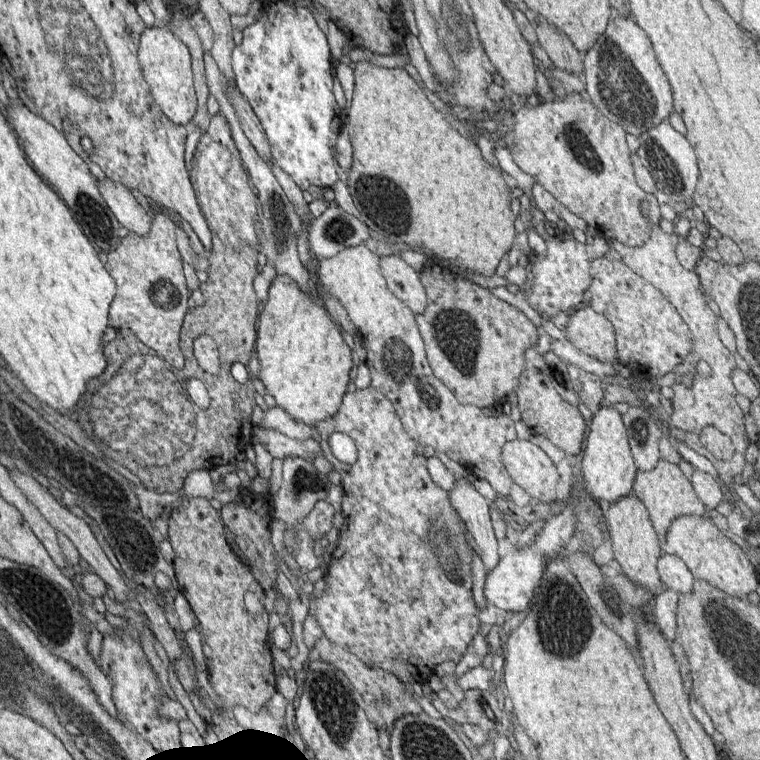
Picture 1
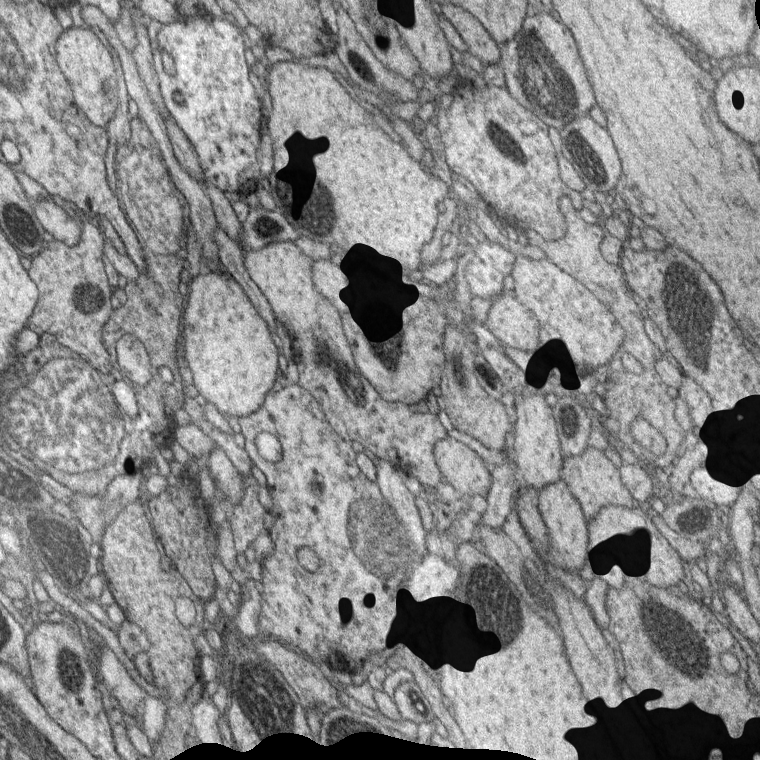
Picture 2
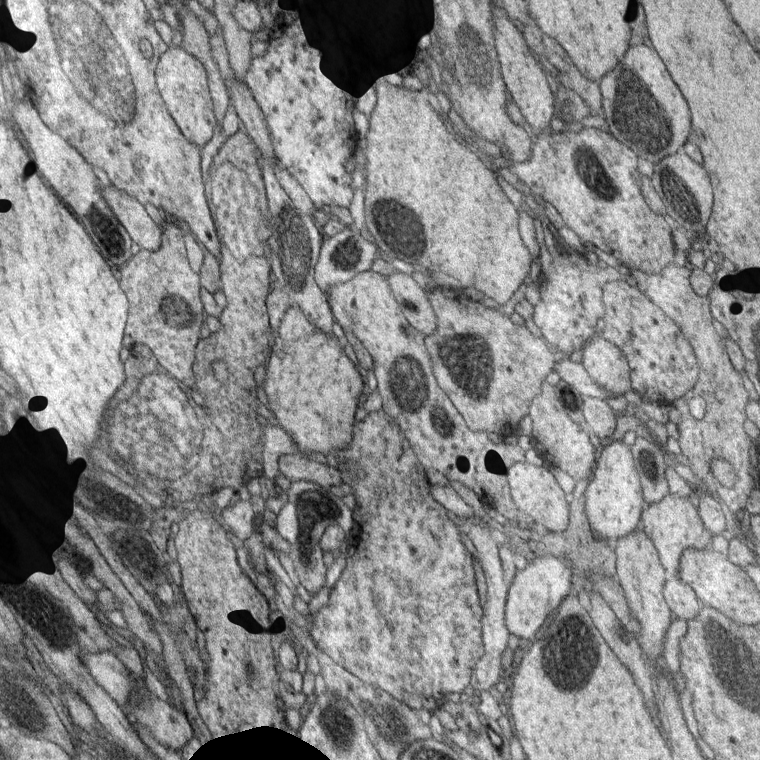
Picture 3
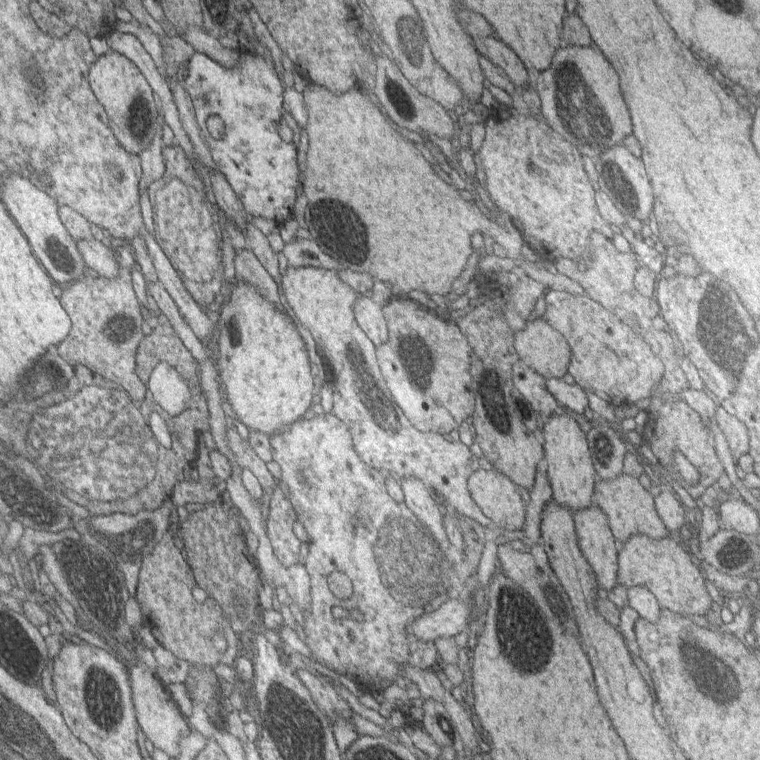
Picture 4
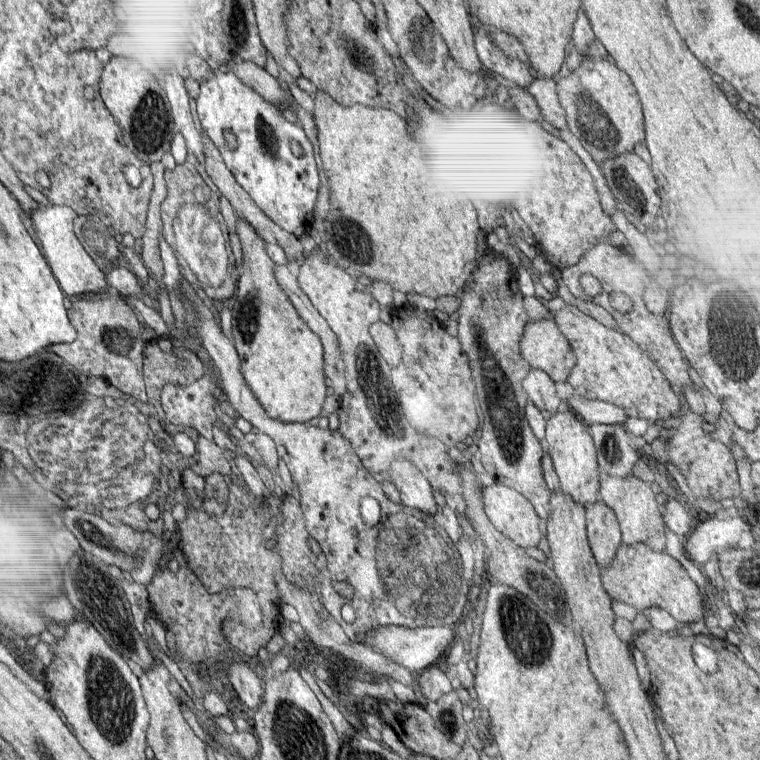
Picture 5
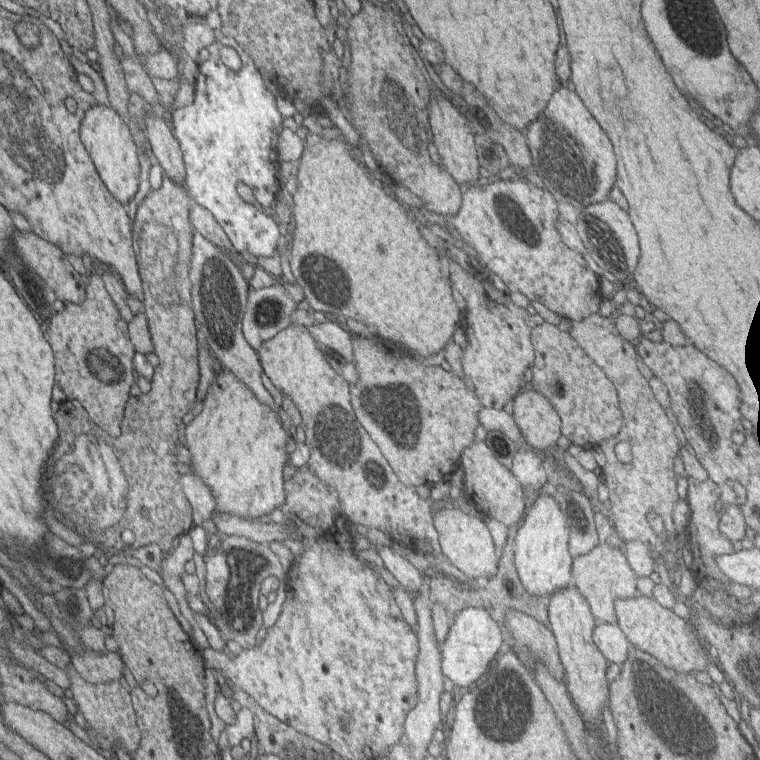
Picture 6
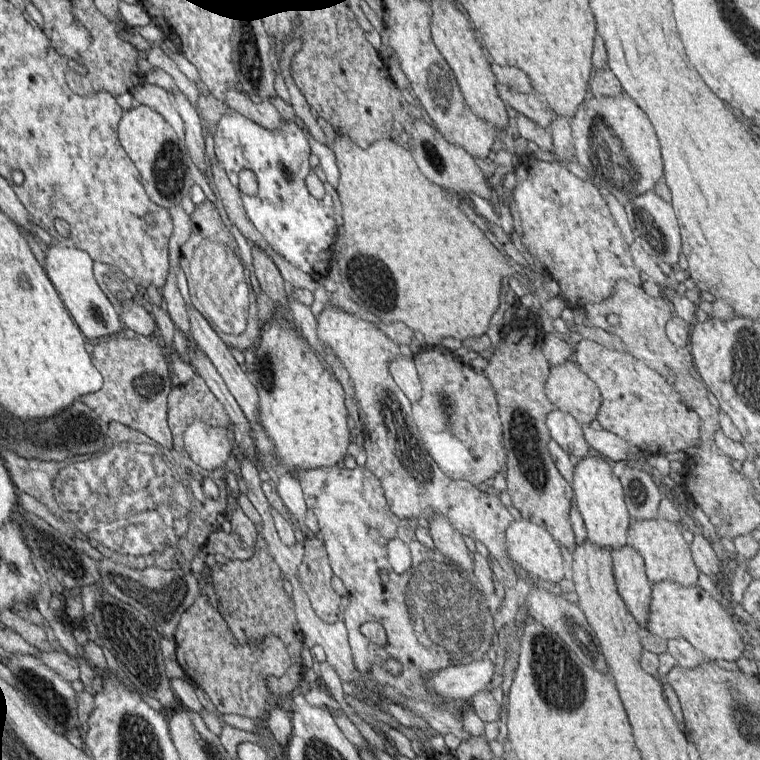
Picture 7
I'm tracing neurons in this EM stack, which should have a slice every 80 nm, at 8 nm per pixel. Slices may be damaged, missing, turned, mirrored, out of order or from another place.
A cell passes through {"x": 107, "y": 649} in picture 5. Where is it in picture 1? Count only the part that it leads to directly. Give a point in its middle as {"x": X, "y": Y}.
{"x": 136, "y": 689}

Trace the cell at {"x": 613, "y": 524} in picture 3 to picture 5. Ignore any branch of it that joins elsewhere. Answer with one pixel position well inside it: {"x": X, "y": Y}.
{"x": 573, "y": 453}

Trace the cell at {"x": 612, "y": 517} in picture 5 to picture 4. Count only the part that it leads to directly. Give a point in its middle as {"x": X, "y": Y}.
{"x": 596, "y": 539}

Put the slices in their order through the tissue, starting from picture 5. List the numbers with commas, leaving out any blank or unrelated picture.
5, 7, 4, 2, 1, 3, 6

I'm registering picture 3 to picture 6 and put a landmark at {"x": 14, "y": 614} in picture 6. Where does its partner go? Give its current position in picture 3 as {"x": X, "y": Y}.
{"x": 79, "y": 557}

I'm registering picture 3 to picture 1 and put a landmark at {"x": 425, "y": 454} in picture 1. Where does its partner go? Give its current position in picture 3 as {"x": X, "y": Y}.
{"x": 437, "y": 479}

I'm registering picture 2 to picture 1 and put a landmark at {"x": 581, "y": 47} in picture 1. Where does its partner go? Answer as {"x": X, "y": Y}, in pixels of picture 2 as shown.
{"x": 497, "y": 40}

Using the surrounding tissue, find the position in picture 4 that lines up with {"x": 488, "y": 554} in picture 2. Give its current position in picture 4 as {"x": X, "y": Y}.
{"x": 518, "y": 582}

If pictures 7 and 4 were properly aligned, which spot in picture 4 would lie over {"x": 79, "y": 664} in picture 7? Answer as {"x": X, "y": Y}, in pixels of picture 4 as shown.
{"x": 46, "y": 610}

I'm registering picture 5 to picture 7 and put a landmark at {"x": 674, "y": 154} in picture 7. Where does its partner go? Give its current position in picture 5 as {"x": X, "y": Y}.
{"x": 653, "y": 117}

